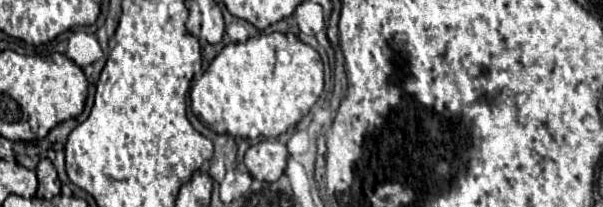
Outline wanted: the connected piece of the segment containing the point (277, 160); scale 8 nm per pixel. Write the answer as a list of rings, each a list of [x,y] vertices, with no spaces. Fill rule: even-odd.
[[[261,140],[245,152],[245,166],[255,180],[277,182],[285,172],[289,152],[279,140]]]

